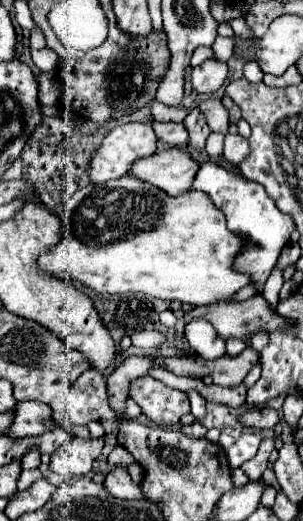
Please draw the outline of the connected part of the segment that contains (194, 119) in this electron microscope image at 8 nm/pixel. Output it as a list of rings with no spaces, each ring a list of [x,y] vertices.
[[[197,106],[189,110],[183,124],[189,130],[189,144],[193,148],[197,148],[197,150],[205,148],[205,140],[211,134],[211,130],[209,130],[209,126],[207,126],[207,122],[205,122],[205,118],[203,118],[203,114],[201,114],[201,110]]]

